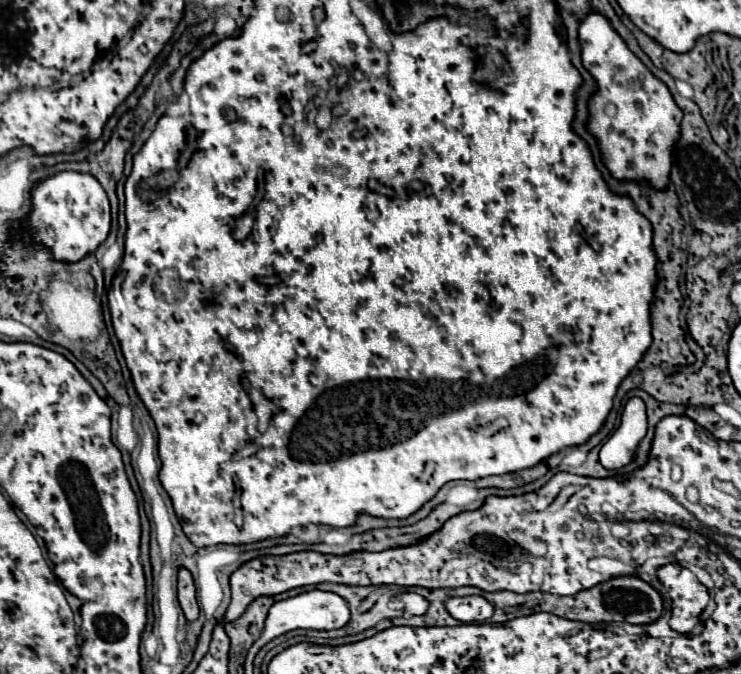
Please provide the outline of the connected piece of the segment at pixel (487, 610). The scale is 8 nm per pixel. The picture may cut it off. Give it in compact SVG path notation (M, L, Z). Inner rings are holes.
M453 597L445 601L445 609L461 623L483 623L493 613L491 605L483 597Z

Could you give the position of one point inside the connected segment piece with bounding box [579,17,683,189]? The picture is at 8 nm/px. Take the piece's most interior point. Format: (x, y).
(634, 117)

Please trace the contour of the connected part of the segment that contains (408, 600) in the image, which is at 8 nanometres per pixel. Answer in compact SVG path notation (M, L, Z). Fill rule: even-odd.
M413 591L399 593L399 601L403 603L403 613L407 615L425 615L429 609L429 601Z

